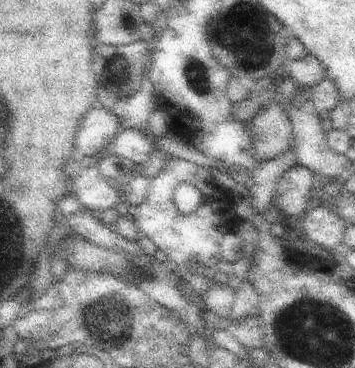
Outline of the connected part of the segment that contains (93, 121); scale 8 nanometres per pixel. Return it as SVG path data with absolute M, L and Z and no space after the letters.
M95 105L81 121L76 138L78 157L94 156L110 145L123 131L118 118L105 107Z

